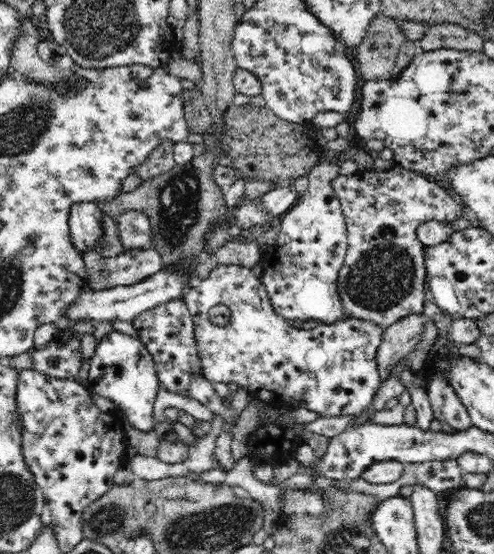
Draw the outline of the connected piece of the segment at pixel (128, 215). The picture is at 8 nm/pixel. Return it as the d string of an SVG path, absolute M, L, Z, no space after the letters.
M128 210L117 217L118 235L125 253L132 249L153 247L151 223L148 216L138 210Z

